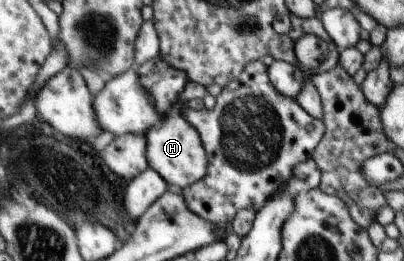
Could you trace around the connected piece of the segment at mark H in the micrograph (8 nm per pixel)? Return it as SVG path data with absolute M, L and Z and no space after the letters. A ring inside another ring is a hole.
M171 105L164 116L169 116L165 124L156 124L143 134L146 142L145 156L148 166L164 178L169 187L182 191L205 176L209 160L199 133L181 116L179 108Z

